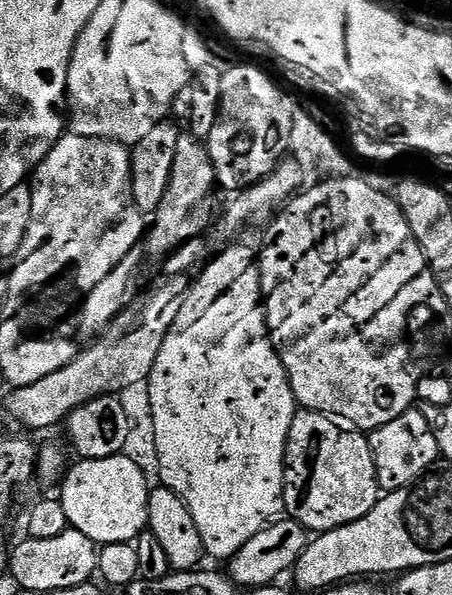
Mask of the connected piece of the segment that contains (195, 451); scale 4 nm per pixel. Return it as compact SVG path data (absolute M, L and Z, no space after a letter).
M229 246L221 250L221 253L213 261L209 260L197 272L202 271L198 274L197 280L195 276L195 279L190 283L189 293L181 297L179 315L175 317L171 330L167 330L167 338L163 338L159 358L155 358L155 366L147 381L149 416L153 419L153 448L157 451L157 472L161 475L160 483L175 494L179 494L179 498L183 498L187 510L191 510L191 518L195 518L195 527L199 530L199 538L203 538L205 556L209 558L214 556L215 559L222 560L222 562L232 560L235 553L243 550L243 546L247 546L247 542L251 542L251 538L255 538L255 534L259 534L270 524L286 515L285 447L287 446L287 434L291 430L291 422L299 411L299 405L293 397L285 367L279 354L273 348L273 337L265 324L258 257L255 255L254 249L252 252L249 248L233 247L237 246Z

